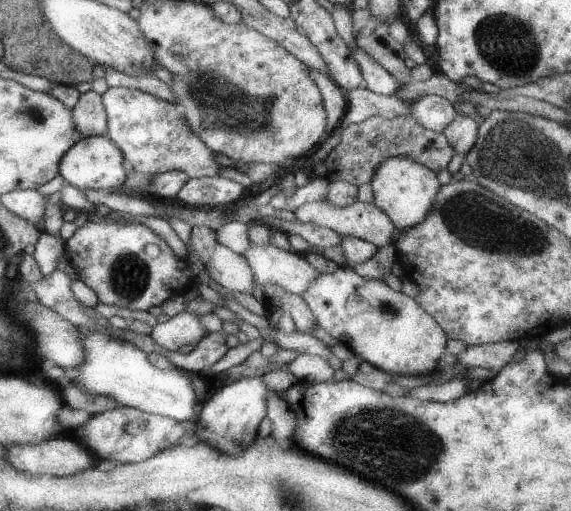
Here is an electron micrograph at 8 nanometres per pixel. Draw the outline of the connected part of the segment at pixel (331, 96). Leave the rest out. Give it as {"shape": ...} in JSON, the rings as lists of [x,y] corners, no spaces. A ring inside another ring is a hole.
{"shape":[[[309,70],[309,76],[311,76],[311,80],[315,82],[315,86],[317,86],[321,94],[322,104],[326,113],[327,124],[325,124],[325,130],[327,131],[327,136],[329,136],[339,126],[339,122],[341,122],[341,118],[345,113],[344,92],[321,72]]]}

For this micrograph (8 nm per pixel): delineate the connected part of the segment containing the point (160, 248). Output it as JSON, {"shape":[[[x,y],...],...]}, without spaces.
{"shape":[[[91,218],[64,241],[64,255],[75,266],[80,281],[95,293],[97,302],[117,308],[147,311],[151,306],[159,307],[171,296],[185,294],[198,284],[186,260],[180,261],[163,239],[139,223],[100,222]]]}

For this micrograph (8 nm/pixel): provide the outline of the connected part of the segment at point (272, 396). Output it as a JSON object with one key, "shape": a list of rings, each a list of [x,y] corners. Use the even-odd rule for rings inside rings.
{"shape":[[[269,391],[265,394],[265,406],[267,406],[266,416],[272,427],[270,436],[277,440],[277,444],[283,450],[294,446],[295,416],[288,405],[275,392]]]}

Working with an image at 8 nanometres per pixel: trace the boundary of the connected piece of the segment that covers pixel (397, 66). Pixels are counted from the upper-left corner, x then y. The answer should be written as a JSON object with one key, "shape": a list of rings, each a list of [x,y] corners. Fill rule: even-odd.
{"shape":[[[369,8],[351,13],[351,32],[355,45],[367,52],[391,76],[405,84],[409,80],[409,69],[405,67],[402,46],[399,46],[388,32],[387,20],[371,16]]]}

